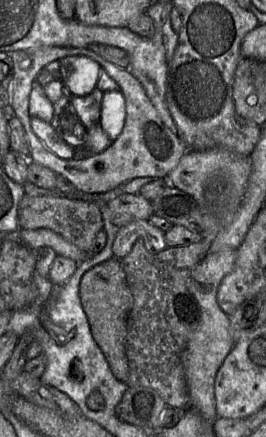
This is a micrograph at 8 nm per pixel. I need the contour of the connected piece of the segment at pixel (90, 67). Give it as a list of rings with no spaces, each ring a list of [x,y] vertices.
[[[82,55],[59,61],[59,80],[77,95],[87,95],[97,86],[102,68],[96,61]]]

